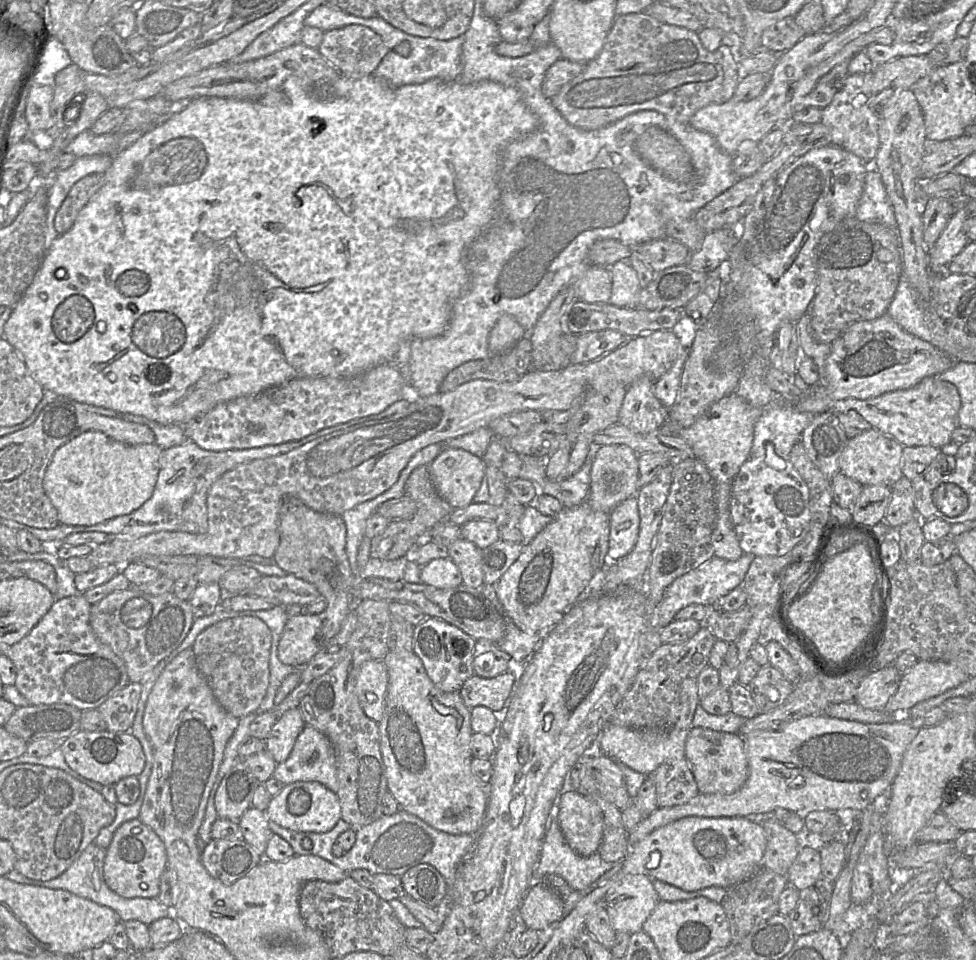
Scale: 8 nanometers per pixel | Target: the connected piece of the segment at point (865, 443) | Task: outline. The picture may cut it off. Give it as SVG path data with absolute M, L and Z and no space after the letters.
M871 428L848 439L838 461L840 472L859 482L862 486L892 486L903 476L901 470L903 448L904 446L894 438L881 433L875 428Z

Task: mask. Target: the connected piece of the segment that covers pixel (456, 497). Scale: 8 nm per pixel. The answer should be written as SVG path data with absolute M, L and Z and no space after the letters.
M445 447L428 468L437 493L453 510L473 502L485 476L481 458L456 448Z

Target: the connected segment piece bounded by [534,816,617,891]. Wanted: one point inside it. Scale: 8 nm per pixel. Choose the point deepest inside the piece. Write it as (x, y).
(557, 857)

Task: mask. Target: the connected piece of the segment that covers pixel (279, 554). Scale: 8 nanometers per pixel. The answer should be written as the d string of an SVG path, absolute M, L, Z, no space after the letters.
M288 495L283 499L279 510L279 533L280 542L273 555L275 564L287 574L313 584L327 602L326 609L319 614L288 617L279 640L277 647L279 660L293 667L304 667L331 637L340 632L348 614L354 610L354 605L362 600L355 599L352 595L355 574L346 555L346 526L341 515L317 512L306 506L297 496Z

